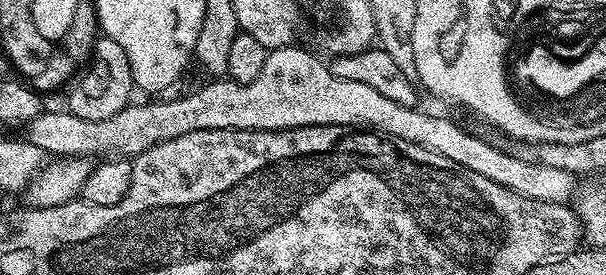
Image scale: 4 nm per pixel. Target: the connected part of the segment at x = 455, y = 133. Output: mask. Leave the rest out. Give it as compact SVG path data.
M300 44L270 50L263 69L251 84L209 80L202 90L193 90L182 98L169 98L166 102L157 101L161 100L149 100L146 106L127 105L107 120L83 120L65 108L46 109L24 127L23 134L46 155L87 160L91 154L136 156L163 140L196 130L294 130L300 126L368 128L382 136L402 138L431 148L431 152L439 152L439 156L447 156L447 160L455 160L455 164L479 172L479 176L487 176L487 180L495 180L495 184L503 184L503 188L519 196L568 203L579 190L578 175L528 162L515 152L508 154L449 118L436 118L417 106L395 104L395 100L375 92L368 84L343 80Z

